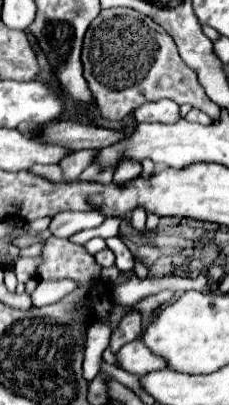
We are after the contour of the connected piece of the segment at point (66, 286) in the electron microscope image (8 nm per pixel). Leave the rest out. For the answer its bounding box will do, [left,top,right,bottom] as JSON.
[31,279,91,307]

